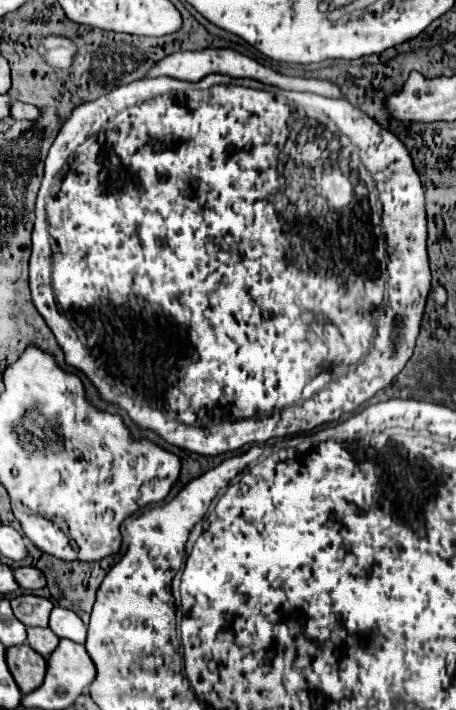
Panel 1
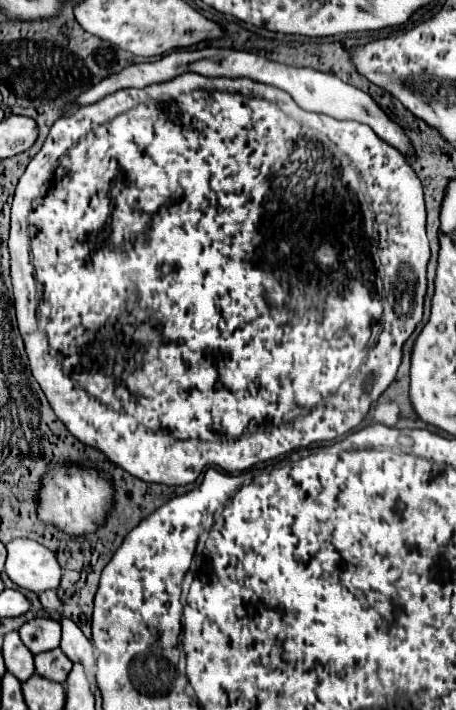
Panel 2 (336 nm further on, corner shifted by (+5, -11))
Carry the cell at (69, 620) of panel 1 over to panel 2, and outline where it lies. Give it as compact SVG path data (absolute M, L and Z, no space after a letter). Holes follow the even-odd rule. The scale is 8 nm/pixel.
M61 617L61 627L63 627L61 651L63 651L73 663L81 663L85 669L91 669L91 667L95 665L91 641L83 635L83 631L81 631L69 617Z

